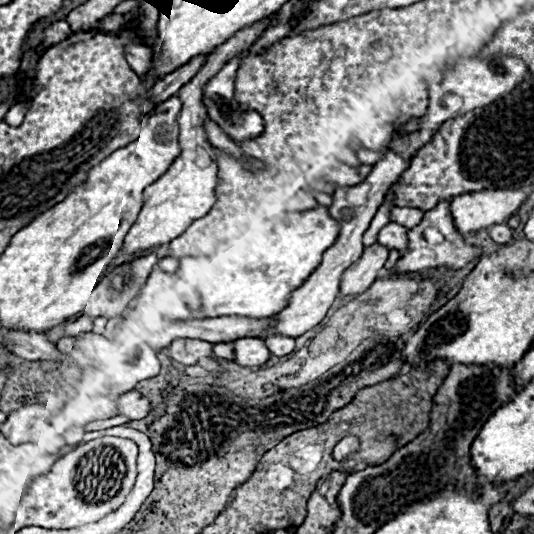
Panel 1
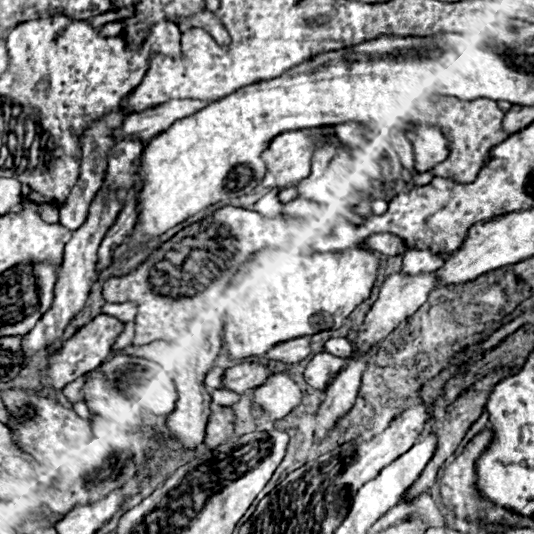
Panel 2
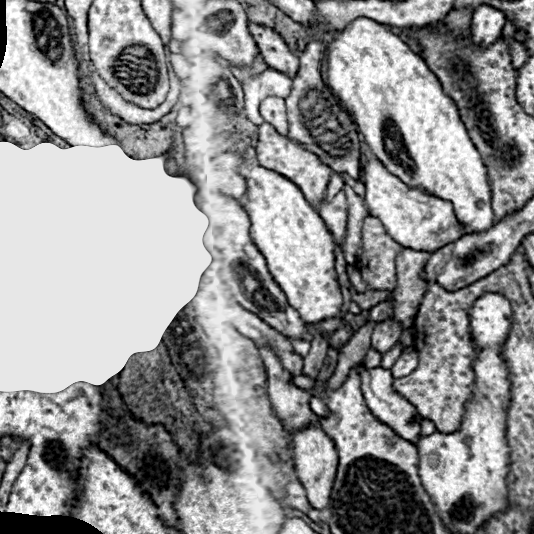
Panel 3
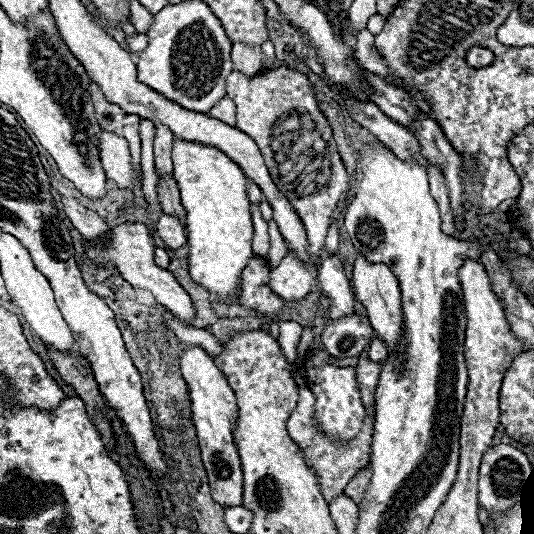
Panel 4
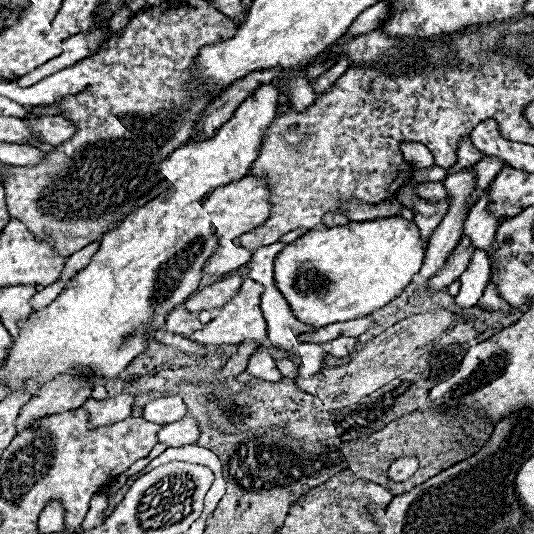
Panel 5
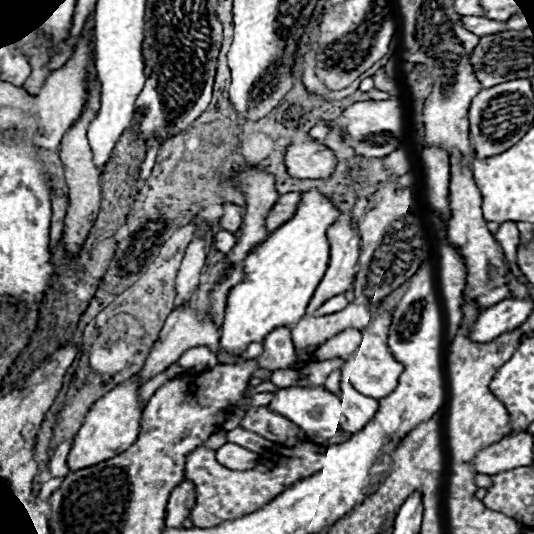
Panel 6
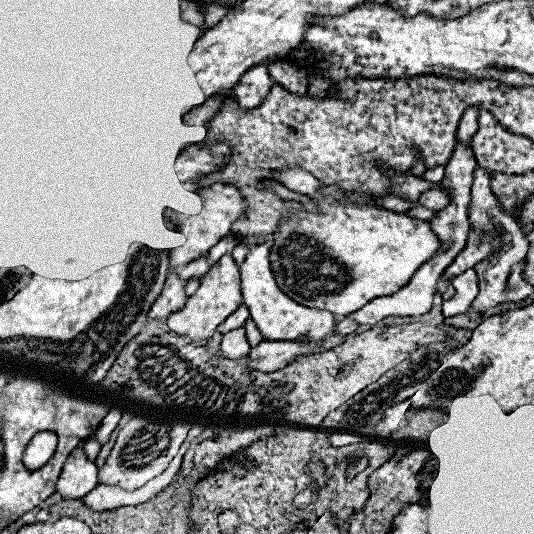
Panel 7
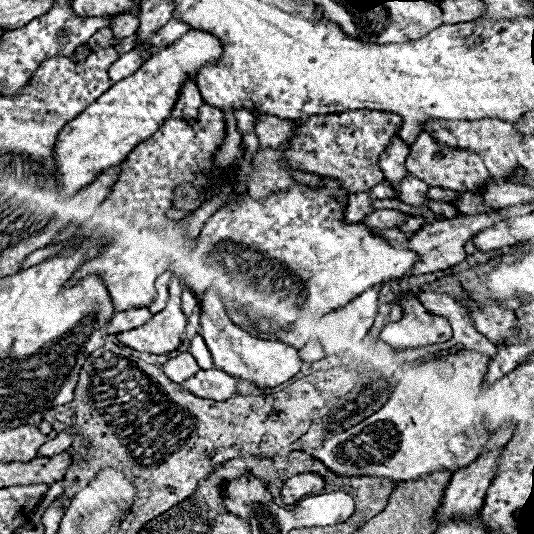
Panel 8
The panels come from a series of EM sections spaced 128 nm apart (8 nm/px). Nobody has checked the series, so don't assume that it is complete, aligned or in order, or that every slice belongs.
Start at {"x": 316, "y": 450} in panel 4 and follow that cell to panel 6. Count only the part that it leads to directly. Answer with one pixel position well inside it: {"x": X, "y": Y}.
{"x": 223, "y": 494}

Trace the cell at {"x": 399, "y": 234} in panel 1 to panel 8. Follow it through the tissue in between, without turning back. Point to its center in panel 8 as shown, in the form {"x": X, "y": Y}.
{"x": 417, "y": 328}

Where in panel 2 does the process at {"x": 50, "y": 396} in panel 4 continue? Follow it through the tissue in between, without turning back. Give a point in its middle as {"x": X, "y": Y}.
{"x": 459, "y": 487}

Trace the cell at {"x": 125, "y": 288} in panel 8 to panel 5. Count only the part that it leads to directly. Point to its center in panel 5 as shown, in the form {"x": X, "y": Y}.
{"x": 241, "y": 207}

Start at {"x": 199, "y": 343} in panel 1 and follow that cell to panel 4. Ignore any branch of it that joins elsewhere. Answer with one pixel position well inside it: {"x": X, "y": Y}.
{"x": 172, "y": 234}

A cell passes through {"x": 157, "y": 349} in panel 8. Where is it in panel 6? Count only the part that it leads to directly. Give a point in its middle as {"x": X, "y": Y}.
{"x": 344, "y": 252}

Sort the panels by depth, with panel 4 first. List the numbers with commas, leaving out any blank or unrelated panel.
4, 2, 6, 3, 1, 5, 7, 8

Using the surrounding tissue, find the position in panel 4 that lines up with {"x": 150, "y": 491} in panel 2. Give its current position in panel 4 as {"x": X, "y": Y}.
{"x": 73, "y": 40}

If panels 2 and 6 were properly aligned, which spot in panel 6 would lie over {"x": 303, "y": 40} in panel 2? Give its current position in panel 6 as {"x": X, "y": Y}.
{"x": 413, "y": 487}

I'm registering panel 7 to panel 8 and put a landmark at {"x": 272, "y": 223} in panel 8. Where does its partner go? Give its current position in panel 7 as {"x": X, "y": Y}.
{"x": 335, "y": 197}

